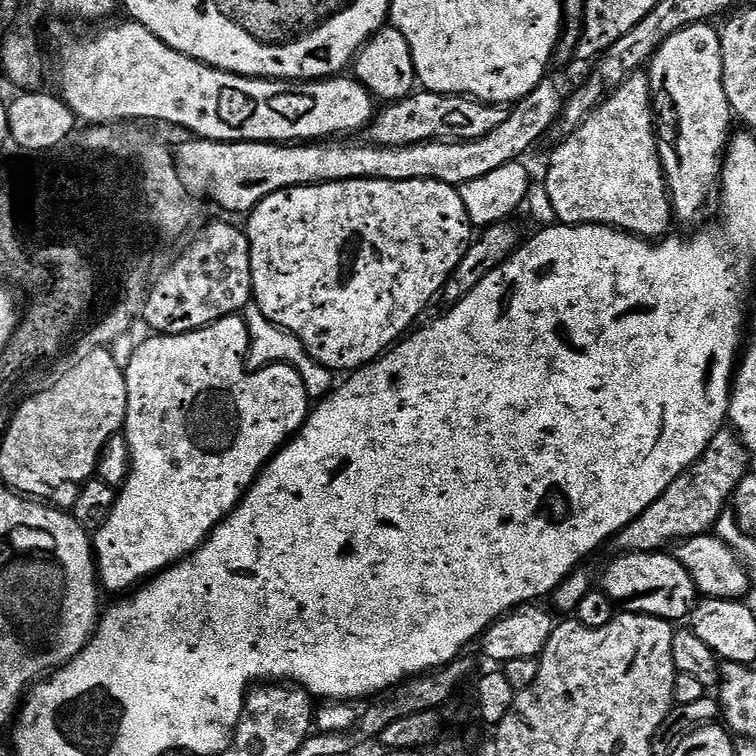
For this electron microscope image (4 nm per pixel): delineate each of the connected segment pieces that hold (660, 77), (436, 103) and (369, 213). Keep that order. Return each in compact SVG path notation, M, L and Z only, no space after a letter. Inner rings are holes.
M711 23L687 24L682 30L678 30L656 52L650 61L650 83L654 93L654 123L656 126L656 135L660 145L660 165L664 167L664 179L668 182L668 194L672 198L672 210L677 221L696 220L700 216L700 211L708 204L708 199L712 196L712 191L717 191L718 185L722 180L722 157L728 147L730 133L733 131L734 117L732 107L726 98L726 90L722 82L722 46L720 45L720 32L712 29Z
M416 90L404 100L389 103L379 109L367 129L367 138L381 147L410 147L432 141L463 141L486 137L506 122L509 109L503 104L485 104L467 96L443 96L441 92Z
M430 179L344 180L282 189L262 198L256 208L247 214L246 221L248 221L246 231L250 246L250 270L252 271L252 294L255 307L260 308L262 314L266 314L266 318L270 318L270 322L274 322L278 327L285 328L290 334L297 336L305 350L319 364L331 368L336 374L340 374L340 372L348 374L357 368L363 368L373 360L379 360L389 348L393 347L417 323L415 320L423 314L424 307L432 299L436 300L441 295L452 272L458 268L469 245L474 240L474 225L466 214L466 206L462 206L459 191L451 184Z

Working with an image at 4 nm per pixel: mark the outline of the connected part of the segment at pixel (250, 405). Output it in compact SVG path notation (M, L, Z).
M243 315L227 316L218 322L214 322L208 328L200 328L197 332L187 332L177 336L166 336L163 334L152 334L148 340L142 342L142 346L134 352L130 358L130 366L124 370L126 378L126 394L128 395L128 409L122 435L128 449L132 466L128 477L124 479L122 487L119 489L116 505L106 520L106 526L102 530L94 533L94 559L98 580L116 594L128 594L137 586L145 583L149 578L165 572L173 564L179 564L186 557L192 555L217 527L231 515L232 511L240 505L244 495L248 493L252 483L263 472L269 460L299 433L304 427L305 420L308 419L310 411L310 401L308 391L302 382L302 374L285 364L270 364L267 368L259 370L249 370L246 367L248 358L248 321Z

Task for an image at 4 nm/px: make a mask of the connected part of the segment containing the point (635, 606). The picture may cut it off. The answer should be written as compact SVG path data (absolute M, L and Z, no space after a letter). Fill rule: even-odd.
M667 551L629 552L617 555L616 561L604 572L602 590L626 612L641 612L663 620L687 621L698 603L694 578L686 574L686 566Z

